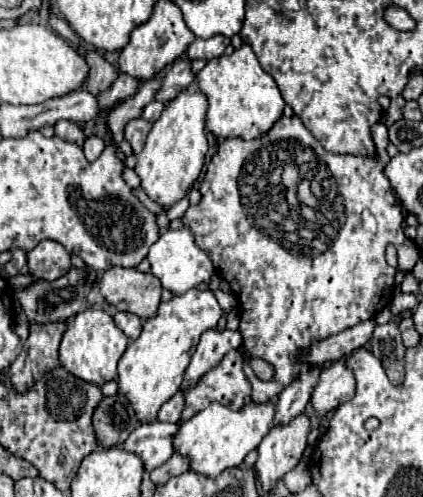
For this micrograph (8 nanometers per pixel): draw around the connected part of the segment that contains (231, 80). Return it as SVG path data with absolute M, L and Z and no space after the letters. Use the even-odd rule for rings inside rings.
M241 45L231 55L221 55L207 61L197 75L199 91L207 97L207 129L217 137L263 137L283 115L285 101L275 79L265 73L249 45Z

